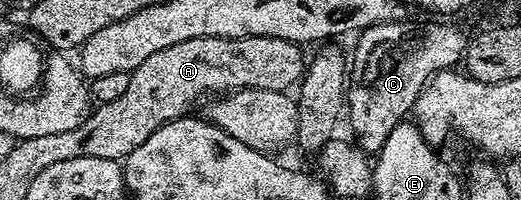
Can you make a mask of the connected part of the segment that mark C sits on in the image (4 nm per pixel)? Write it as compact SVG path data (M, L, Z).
M396 21L394 23L378 23L372 27L366 27L363 31L358 32L355 43L355 59L350 60L349 63L349 90L347 93L347 101L345 104L345 115L349 120L351 118L351 127L355 130L353 136L354 142L368 153L378 153L385 145L385 141L389 141L389 135L393 133L393 129L397 129L397 125L404 122L412 114L415 102L423 88L427 86L429 80L438 75L439 72L445 71L456 66L455 62L462 60L467 54L467 44L469 42L469 35L466 35L459 27L454 27L451 23L423 23L420 27L406 27L406 22Z

